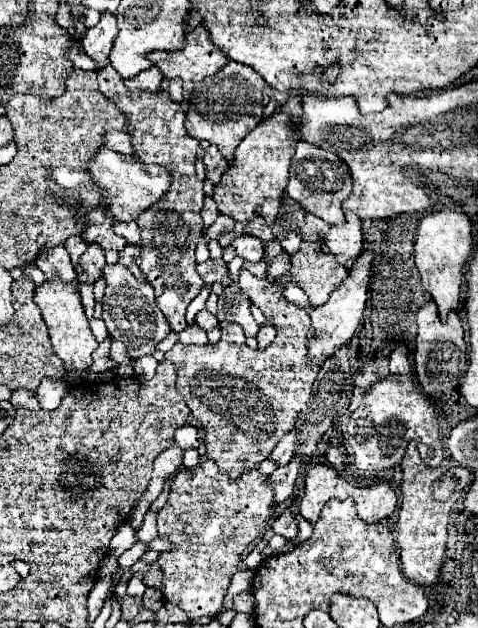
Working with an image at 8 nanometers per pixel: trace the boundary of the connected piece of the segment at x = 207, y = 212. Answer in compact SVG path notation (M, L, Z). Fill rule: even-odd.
M205 196L204 197L204 204L201 210L201 217L203 220L203 232L205 229L209 227L212 223L215 222L217 217L219 216L220 212L218 211L217 205L212 197Z

